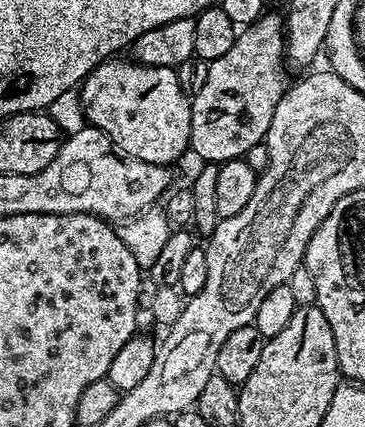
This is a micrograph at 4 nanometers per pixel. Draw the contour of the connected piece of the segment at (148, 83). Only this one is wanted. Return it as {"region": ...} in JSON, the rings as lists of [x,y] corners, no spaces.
{"region":[[[111,58],[106,60],[100,66],[96,66],[86,75],[85,80],[80,85],[80,93],[82,92],[82,112],[86,115],[85,123],[96,127],[104,134],[108,134],[112,138],[112,142],[116,146],[120,146],[120,150],[124,150],[128,154],[132,154],[136,158],[144,158],[144,162],[152,162],[153,164],[173,165],[173,160],[178,160],[182,155],[187,155],[190,147],[190,123],[192,122],[192,114],[190,113],[191,97],[184,94],[184,90],[180,90],[180,82],[178,81],[178,73],[173,68],[161,68],[160,66],[144,66],[135,62],[133,59],[127,58]]]}

